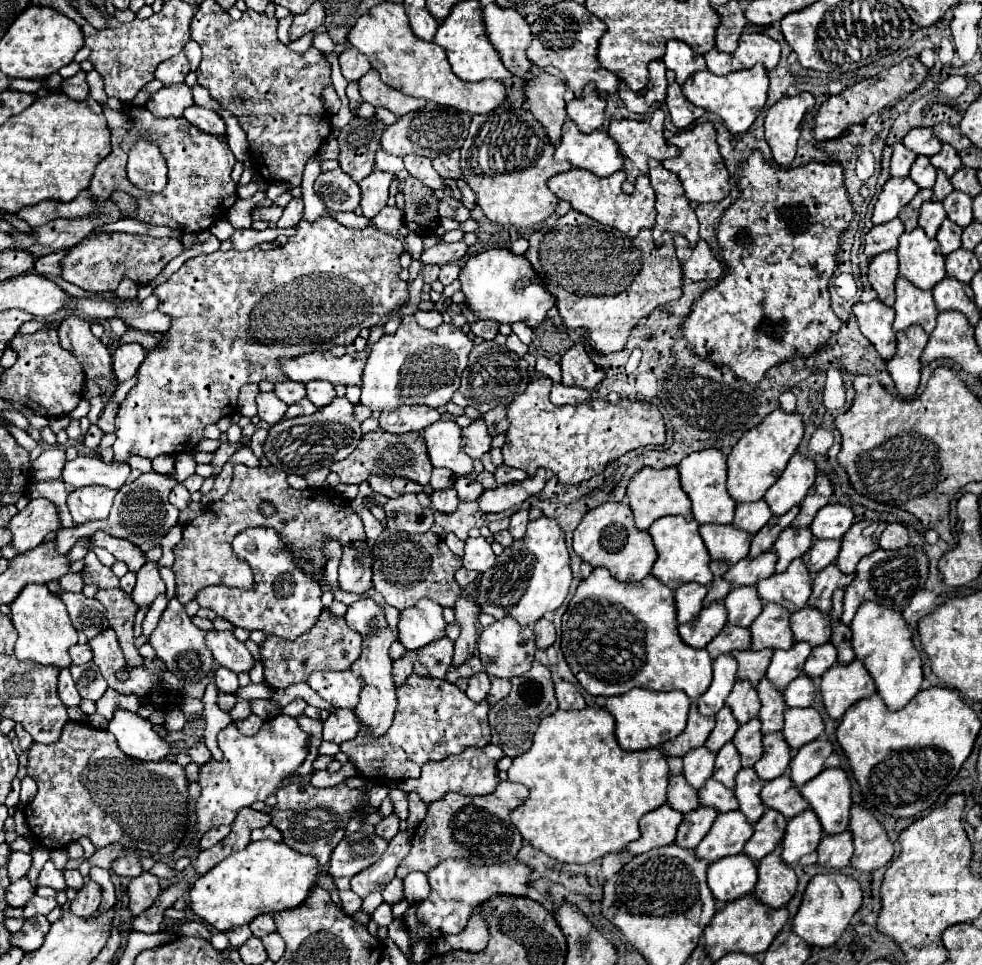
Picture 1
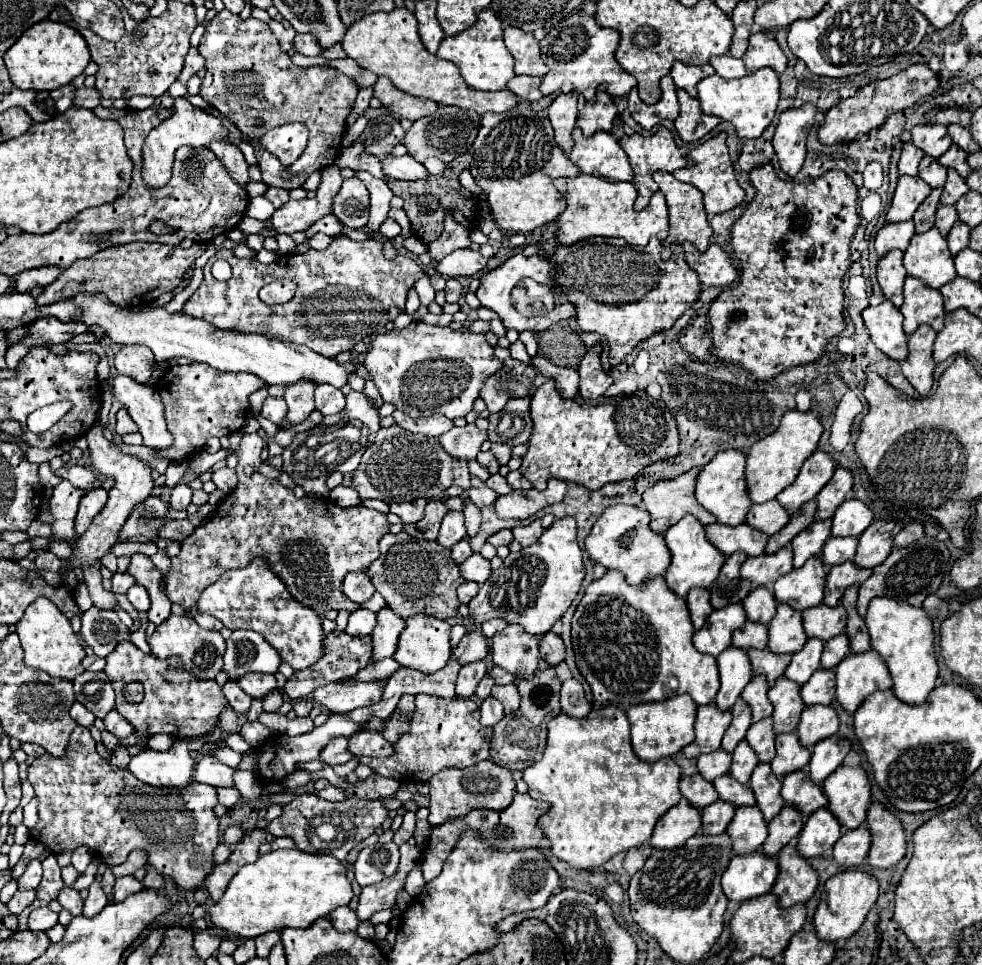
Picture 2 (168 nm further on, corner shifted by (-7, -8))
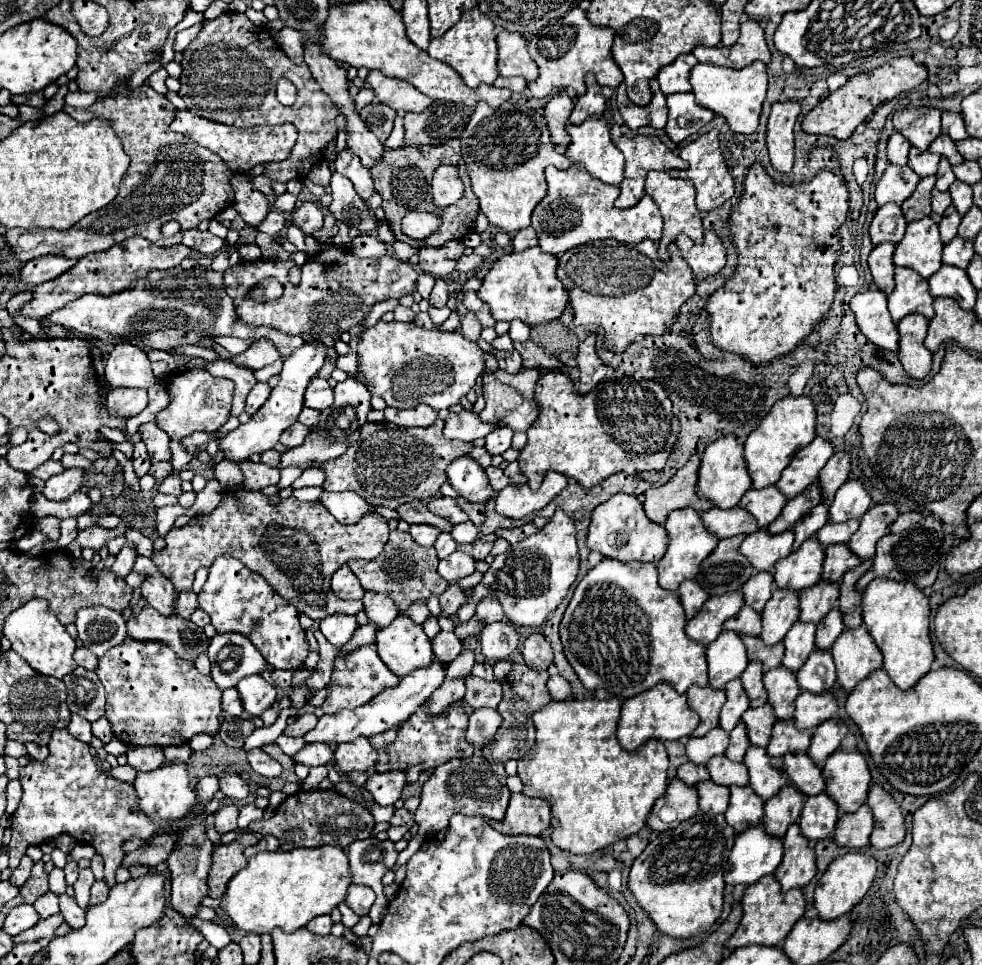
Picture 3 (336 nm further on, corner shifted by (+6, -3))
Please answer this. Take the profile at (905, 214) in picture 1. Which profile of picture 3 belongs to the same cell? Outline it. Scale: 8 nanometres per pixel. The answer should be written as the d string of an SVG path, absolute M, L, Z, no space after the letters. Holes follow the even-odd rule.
M934 175L932 177L924 177L920 181L920 187L916 187L914 195L910 195L904 203L902 203L902 213L904 219L910 221L918 221L930 215L930 191L934 189Z

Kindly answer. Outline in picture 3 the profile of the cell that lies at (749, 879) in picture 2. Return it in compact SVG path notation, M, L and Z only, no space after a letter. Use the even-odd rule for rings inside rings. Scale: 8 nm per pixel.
M762 823L740 833L734 841L724 883L752 885L764 875L772 875L782 861L782 841L764 833Z

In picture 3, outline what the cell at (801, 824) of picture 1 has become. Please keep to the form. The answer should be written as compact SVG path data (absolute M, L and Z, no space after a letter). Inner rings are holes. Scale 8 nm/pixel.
M820 793L820 795L806 799L798 825L802 829L802 835L810 843L816 843L820 839L830 837L830 833L836 827L836 821L838 821L836 803L832 803L832 799L828 799L828 795Z

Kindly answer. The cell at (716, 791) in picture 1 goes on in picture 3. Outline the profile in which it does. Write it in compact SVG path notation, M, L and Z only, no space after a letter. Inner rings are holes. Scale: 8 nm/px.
M718 755L718 757L712 757L706 767L710 771L712 781L718 785L724 785L724 787L748 785L748 769L744 767L744 763L732 763L724 759L724 755Z

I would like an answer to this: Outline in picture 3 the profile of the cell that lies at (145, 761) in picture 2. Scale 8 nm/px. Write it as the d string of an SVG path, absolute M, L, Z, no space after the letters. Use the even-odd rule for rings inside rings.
M184 761L164 763L152 771L138 771L134 779L134 789L140 797L140 809L144 809L146 815L152 817L154 821L184 817L196 799L194 791L188 785L188 765Z

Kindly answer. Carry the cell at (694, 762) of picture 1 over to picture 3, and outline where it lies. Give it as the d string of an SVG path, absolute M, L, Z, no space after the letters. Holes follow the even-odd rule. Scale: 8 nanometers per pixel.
M716 727L704 737L690 737L686 743L686 755L692 763L706 765L714 755L724 753L726 747L728 747L728 733Z

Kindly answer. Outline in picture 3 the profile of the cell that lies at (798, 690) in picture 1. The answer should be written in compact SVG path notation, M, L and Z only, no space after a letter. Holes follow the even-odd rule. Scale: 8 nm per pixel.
M814 649L808 661L796 671L796 681L802 691L810 691L810 693L830 691L836 681L836 669L830 651Z

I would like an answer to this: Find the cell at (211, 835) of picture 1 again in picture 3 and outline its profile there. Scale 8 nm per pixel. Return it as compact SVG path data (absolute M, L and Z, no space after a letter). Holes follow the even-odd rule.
M222 805L216 811L216 831L218 833L228 833L236 829L236 819L238 819L238 807L236 805Z

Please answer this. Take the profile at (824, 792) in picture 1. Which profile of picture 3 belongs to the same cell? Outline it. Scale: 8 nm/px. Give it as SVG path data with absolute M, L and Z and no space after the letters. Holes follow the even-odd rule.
M836 751L822 767L826 779L824 793L834 799L842 813L858 811L866 801L870 771L860 751Z

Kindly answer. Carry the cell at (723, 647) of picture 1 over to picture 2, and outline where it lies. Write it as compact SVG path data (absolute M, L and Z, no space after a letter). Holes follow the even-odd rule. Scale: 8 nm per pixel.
M747 620L739 630L733 632L733 646L737 648L743 648L743 650L749 650L749 648L767 648L767 626L765 624L759 624L759 622L751 622Z

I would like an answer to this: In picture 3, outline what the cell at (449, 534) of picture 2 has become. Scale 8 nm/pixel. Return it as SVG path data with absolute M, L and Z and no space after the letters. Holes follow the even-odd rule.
M410 525L410 535L418 545L430 547L430 545L434 545L440 531L436 531L436 527L428 527L428 525Z

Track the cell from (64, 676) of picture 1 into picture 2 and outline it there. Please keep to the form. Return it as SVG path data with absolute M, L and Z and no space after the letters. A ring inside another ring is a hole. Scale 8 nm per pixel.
M75 702L73 704L73 708L71 708L71 718L79 724L79 726L85 726L85 728L91 728L93 726L93 722L95 722L95 716L93 716L93 712L89 712L83 704L79 704L79 702Z

